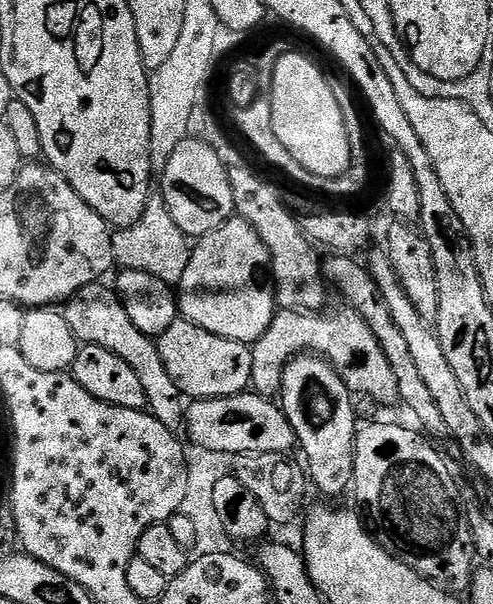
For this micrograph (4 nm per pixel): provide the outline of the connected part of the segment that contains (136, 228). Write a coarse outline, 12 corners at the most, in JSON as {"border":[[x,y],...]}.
{"border":[[161,194],[111,234],[124,271],[177,285],[191,240],[172,221]]}

